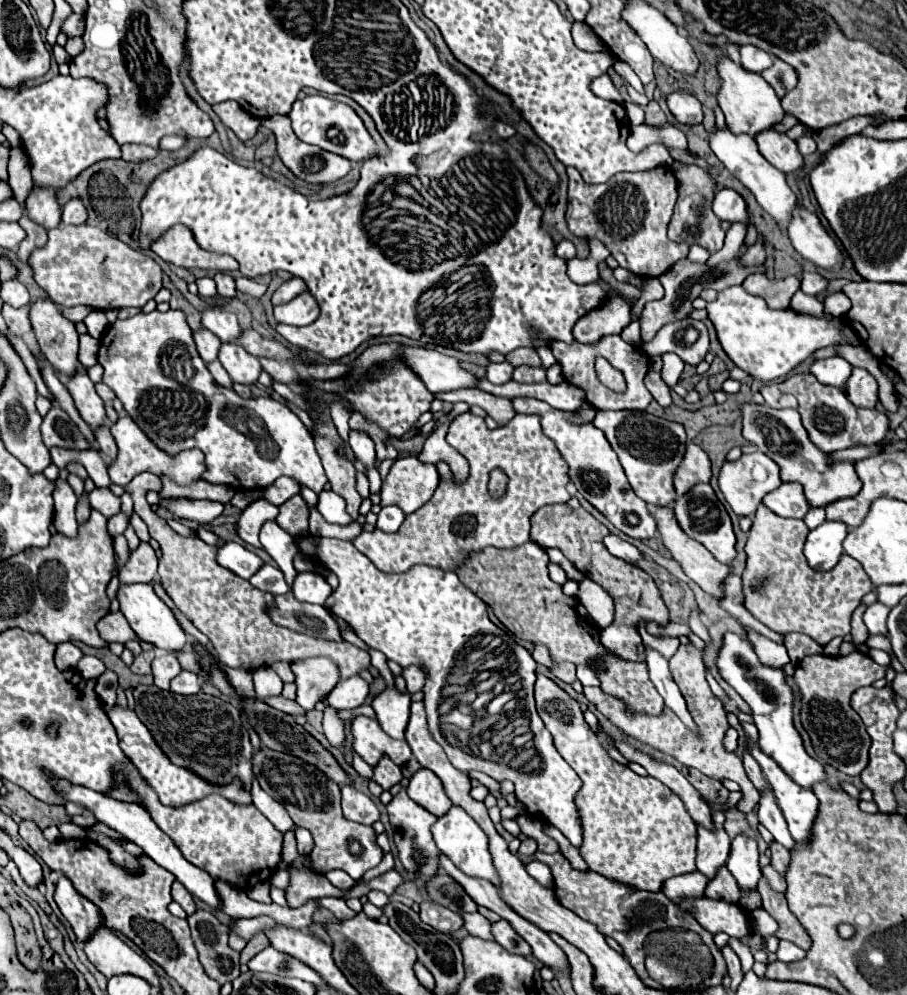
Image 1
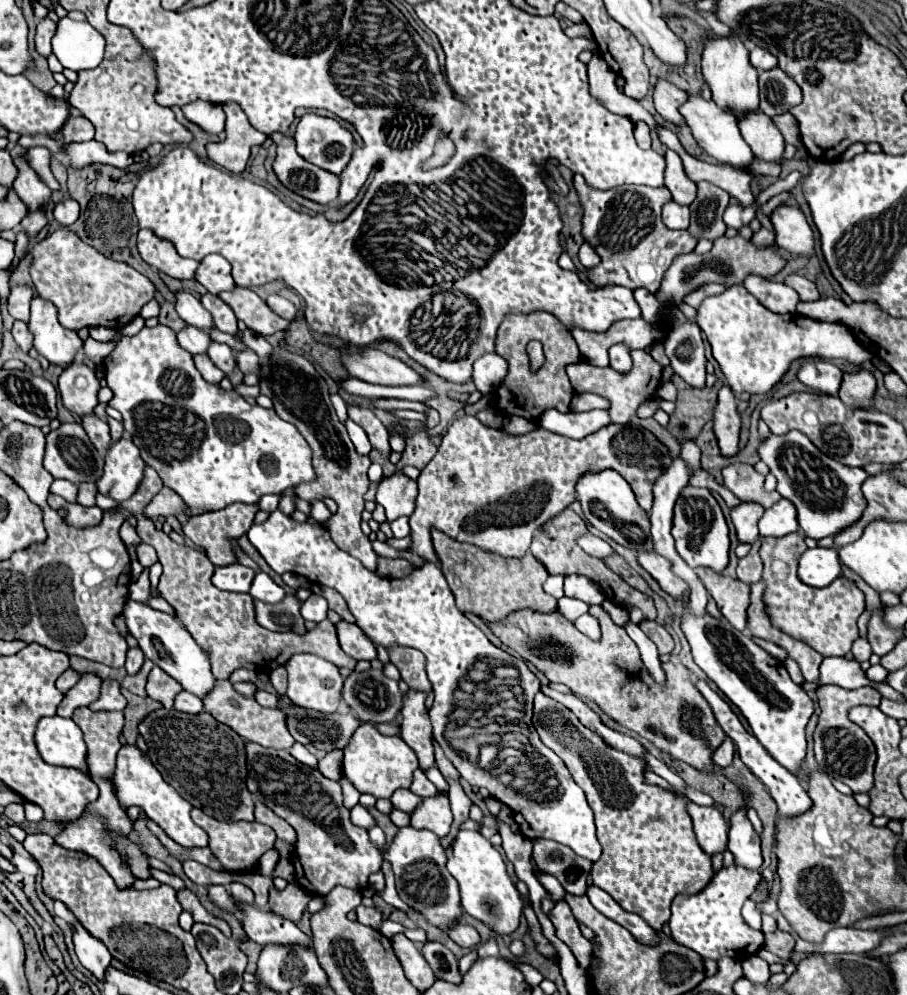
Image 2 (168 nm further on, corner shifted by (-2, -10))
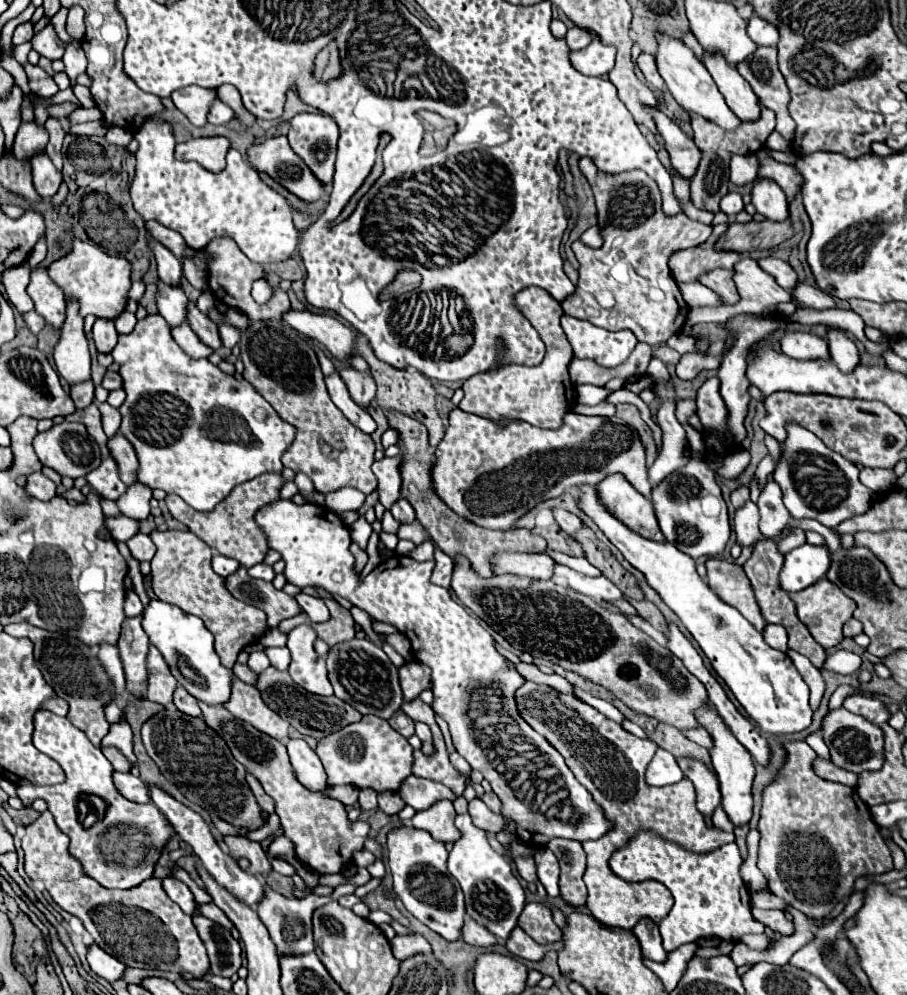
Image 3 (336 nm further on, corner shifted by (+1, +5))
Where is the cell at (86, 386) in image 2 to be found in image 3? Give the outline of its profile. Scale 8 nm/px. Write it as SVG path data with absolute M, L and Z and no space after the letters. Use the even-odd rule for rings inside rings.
M70 303L66 321L60 329L60 341L54 349L54 361L58 373L70 383L82 383L92 379L90 375L90 351L84 337L84 319L78 315L78 305Z

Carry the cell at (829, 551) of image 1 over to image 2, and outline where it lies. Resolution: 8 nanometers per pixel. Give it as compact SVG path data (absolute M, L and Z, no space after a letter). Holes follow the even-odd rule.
M813 548L803 552L799 558L799 570L797 576L803 584L813 588L825 588L835 578L841 576L841 564L837 550L831 548Z

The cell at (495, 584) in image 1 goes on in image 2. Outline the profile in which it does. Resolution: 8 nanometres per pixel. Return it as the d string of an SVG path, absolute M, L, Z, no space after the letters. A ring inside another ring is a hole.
M433 528L431 532L439 566L451 586L457 608L461 612L473 612L483 620L503 620L509 612L523 606L541 612L553 612L557 608L557 600L543 592L543 584L549 574L545 566L531 554L525 554L523 558L503 558L473 544L461 544L443 534L441 530Z

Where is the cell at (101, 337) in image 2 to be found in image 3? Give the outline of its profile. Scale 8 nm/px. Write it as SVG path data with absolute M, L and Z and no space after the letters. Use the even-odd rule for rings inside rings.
M96 319L94 329L92 329L92 339L96 343L96 349L100 353L110 353L116 345L116 327L114 321L106 321L106 319Z

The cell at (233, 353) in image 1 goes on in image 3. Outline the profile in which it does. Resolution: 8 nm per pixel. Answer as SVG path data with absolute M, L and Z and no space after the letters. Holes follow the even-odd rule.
M190 301L190 305L188 305L188 323L190 323L192 331L200 337L202 343L206 343L208 347L212 347L214 351L218 347L222 347L220 333L218 333L218 325L214 321L210 321L208 315L200 313L194 301Z

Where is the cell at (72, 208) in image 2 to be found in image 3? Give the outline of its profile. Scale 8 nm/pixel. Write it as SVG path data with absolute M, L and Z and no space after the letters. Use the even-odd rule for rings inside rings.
M46 153L36 155L32 159L32 177L34 177L34 189L44 199L50 199L52 195L56 195L60 181L62 181L60 171L56 171L56 167L52 165L52 161L48 159Z

